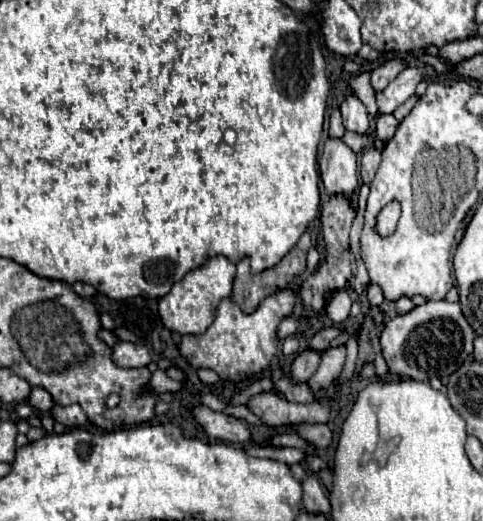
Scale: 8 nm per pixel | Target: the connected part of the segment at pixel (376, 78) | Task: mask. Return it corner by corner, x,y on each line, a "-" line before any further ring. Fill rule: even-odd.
389,60
389,62
381,64
381,66
377,66
377,68
373,70
373,74
371,74
371,84
373,84
373,88
375,88
377,92
381,92
391,80
397,78
397,74
399,74
403,68
407,68
407,62
403,62
403,60

